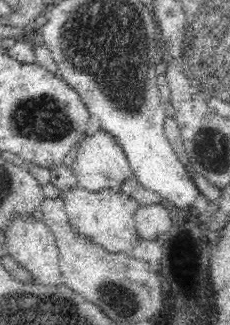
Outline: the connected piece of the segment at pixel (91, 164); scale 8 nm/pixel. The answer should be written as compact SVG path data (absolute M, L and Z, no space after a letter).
M99 130L92 136L86 136L78 143L77 153L72 163L72 172L77 178L78 185L90 192L98 192L103 188L120 190L122 183L132 175L132 169L127 163L125 153L113 139L113 136Z

